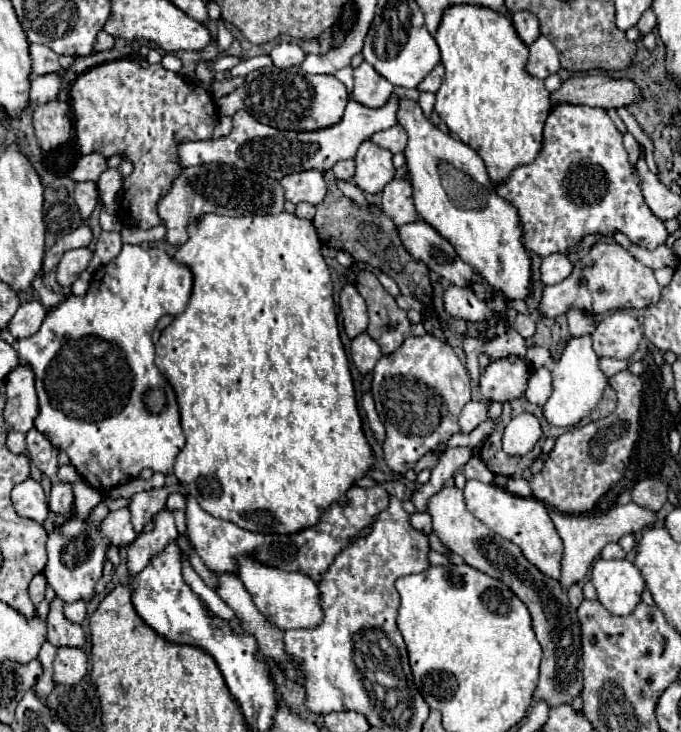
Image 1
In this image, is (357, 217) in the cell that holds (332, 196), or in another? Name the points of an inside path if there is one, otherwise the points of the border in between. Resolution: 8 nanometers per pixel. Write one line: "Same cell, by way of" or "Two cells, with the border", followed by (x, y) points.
Same cell, by way of (341, 211)

